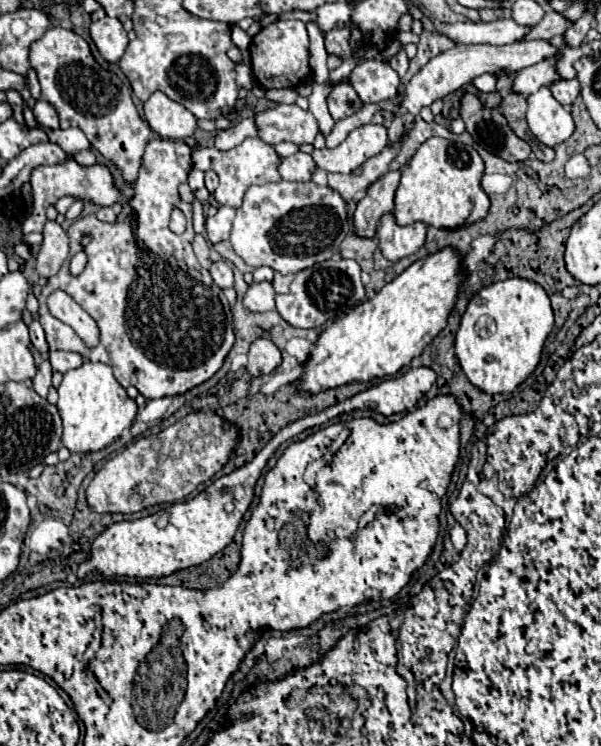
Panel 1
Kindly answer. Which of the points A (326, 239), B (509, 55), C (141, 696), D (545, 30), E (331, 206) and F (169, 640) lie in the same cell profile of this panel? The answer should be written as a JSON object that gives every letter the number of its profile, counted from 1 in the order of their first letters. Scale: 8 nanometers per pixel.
{"A":1,"B":2,"C":3,"D":4,"E":1,"F":3}

